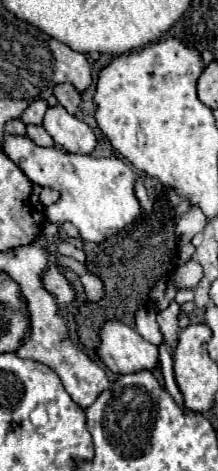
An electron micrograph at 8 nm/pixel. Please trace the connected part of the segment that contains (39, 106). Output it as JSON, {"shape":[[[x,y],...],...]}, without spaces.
{"shape":[[[44,99],[32,101],[32,105],[28,105],[28,109],[22,113],[22,117],[20,117],[20,119],[22,119],[24,123],[34,123],[34,125],[40,125],[46,109],[48,109],[48,103],[46,103]]]}

